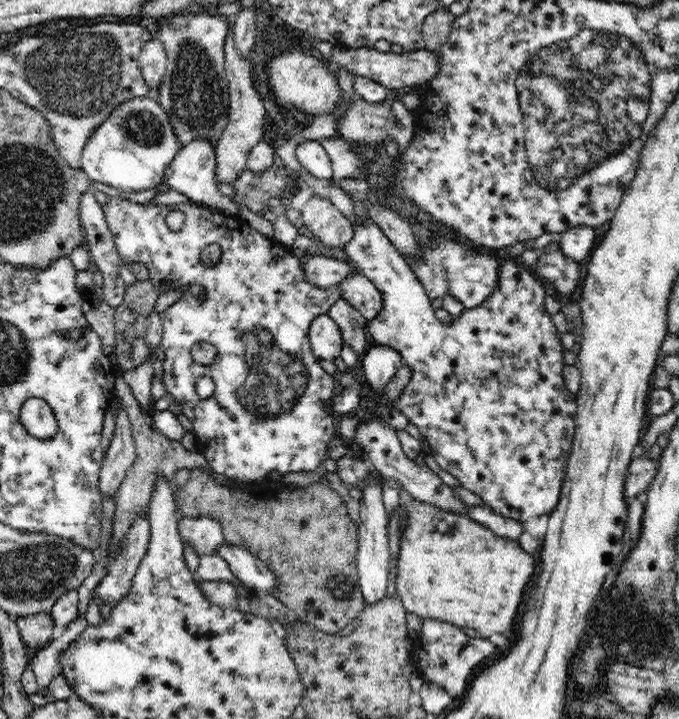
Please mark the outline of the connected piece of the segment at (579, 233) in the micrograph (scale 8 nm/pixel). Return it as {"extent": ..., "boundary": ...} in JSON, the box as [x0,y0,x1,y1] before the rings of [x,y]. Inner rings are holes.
{"extent":[559,226,597,262],"boundary":[[[575,226],[561,233],[559,246],[569,258],[581,262],[591,254],[592,248],[596,247],[597,229],[591,226]]]}

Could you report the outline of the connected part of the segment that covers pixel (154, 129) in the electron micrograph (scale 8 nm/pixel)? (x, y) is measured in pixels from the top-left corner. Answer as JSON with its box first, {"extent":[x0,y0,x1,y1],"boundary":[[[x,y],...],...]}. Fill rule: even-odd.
{"extent":[80,96,181,192],"boundary":[[[154,96],[127,99],[115,107],[87,138],[80,168],[95,182],[124,192],[142,192],[165,182],[165,172],[181,149],[173,123]]]}

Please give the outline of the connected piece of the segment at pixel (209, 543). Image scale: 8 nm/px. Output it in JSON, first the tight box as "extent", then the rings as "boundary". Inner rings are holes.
{"extent":[179,516,226,555],"boundary":[[[206,516],[185,517],[179,522],[179,535],[183,542],[194,546],[196,554],[216,555],[216,550],[226,543],[221,524]]]}

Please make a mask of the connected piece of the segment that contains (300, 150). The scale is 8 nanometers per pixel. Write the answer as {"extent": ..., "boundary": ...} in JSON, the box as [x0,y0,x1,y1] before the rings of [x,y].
{"extent":[296,140,333,179],"boundary":[[[305,140],[296,146],[296,156],[300,164],[316,178],[331,179],[333,175],[331,158],[325,146],[317,140]]]}

